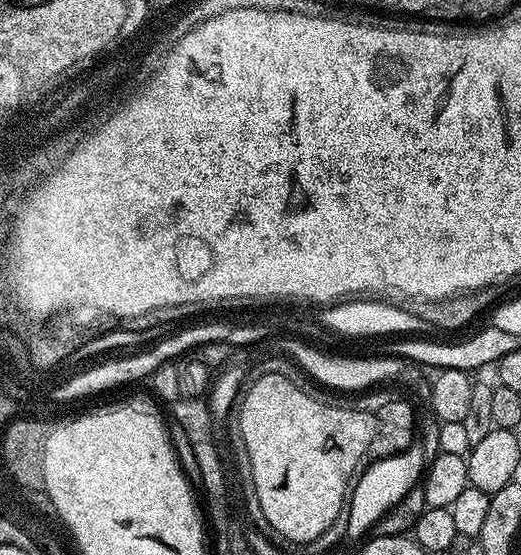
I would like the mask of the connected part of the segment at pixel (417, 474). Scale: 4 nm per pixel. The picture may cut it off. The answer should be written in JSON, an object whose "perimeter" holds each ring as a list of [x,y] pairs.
{"perimeter":[[[414,441],[405,451],[389,455],[386,459],[373,463],[362,475],[357,475],[347,499],[347,514],[343,519],[346,533],[353,539],[360,535],[368,536],[376,528],[379,517],[383,517],[383,513],[387,513],[387,509],[391,509],[391,505],[403,497],[403,493],[422,482],[426,467],[427,455],[425,459],[425,451],[420,447],[420,442]]]}

